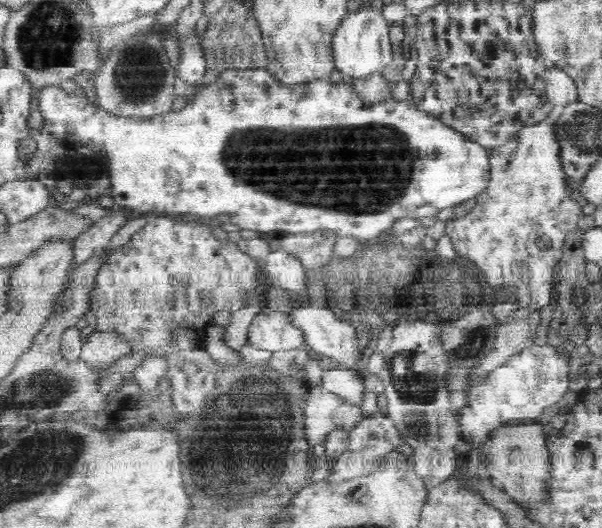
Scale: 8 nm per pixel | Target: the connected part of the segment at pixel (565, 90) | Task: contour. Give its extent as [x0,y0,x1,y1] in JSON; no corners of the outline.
[544,67,578,105]

